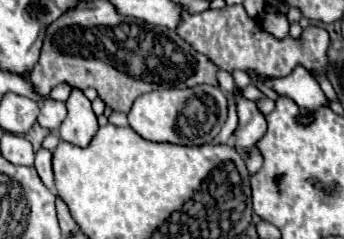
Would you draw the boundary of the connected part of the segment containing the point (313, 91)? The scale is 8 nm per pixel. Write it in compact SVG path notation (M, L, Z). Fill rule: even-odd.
M298 65L292 71L292 75L284 77L284 79L266 81L266 85L272 87L278 95L292 97L300 107L306 107L306 109L316 109L320 105L328 105L328 99L322 93L320 85L302 65Z

